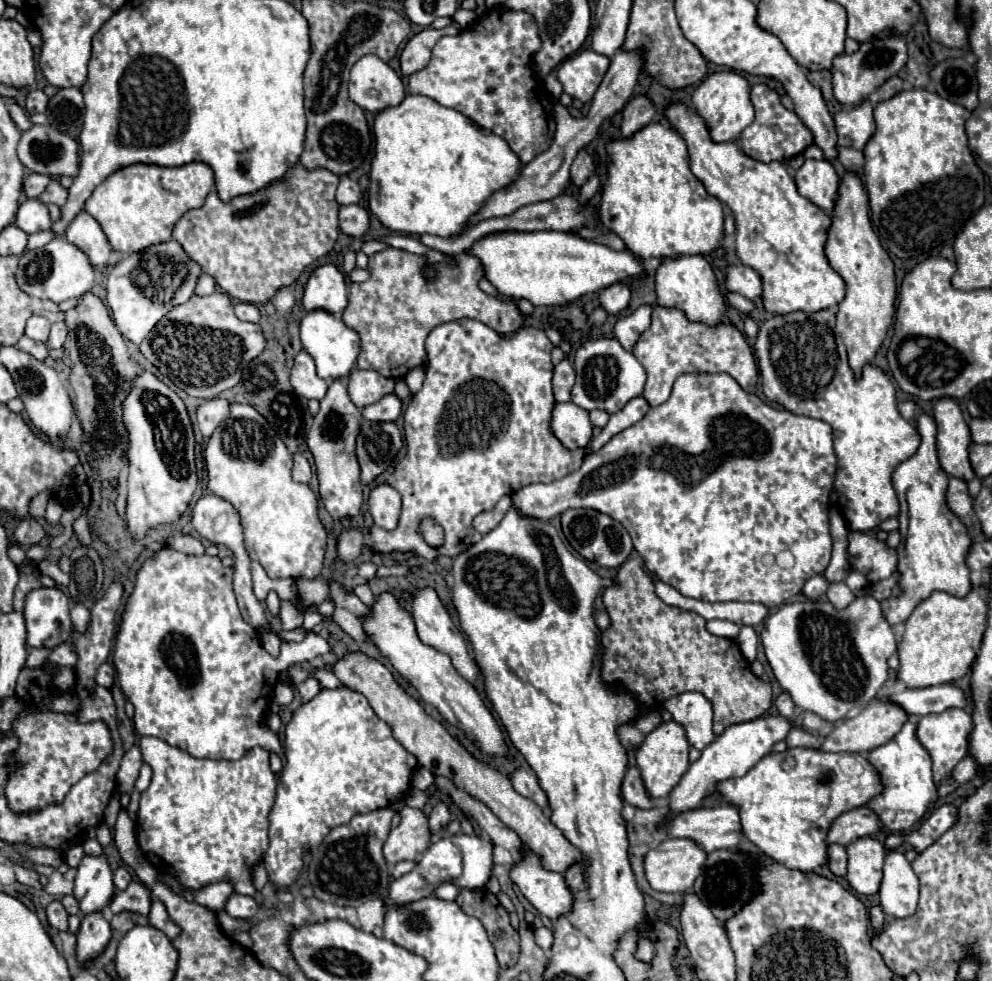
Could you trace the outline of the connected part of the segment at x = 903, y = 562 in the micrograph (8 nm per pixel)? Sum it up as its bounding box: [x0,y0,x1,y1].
[881,414,972,624]

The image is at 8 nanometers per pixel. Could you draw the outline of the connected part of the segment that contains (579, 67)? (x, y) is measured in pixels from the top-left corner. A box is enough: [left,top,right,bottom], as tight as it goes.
[556,48,610,102]

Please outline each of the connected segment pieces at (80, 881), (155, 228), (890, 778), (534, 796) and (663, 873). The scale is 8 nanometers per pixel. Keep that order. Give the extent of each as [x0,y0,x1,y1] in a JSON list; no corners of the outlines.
[[74,854,114,914],[84,162,214,254],[866,722,938,834],[512,768,548,808],[644,840,706,892]]

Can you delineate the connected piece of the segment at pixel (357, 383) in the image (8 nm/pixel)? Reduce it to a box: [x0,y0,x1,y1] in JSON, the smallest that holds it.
[348,366,394,408]

